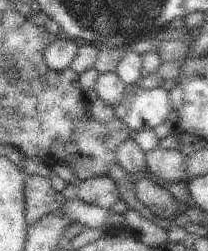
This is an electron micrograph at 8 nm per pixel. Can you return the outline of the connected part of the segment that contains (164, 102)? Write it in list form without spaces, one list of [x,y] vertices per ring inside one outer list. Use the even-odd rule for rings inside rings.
[[[162,87],[139,92],[129,104],[122,121],[131,132],[155,128],[174,117],[169,91]]]

